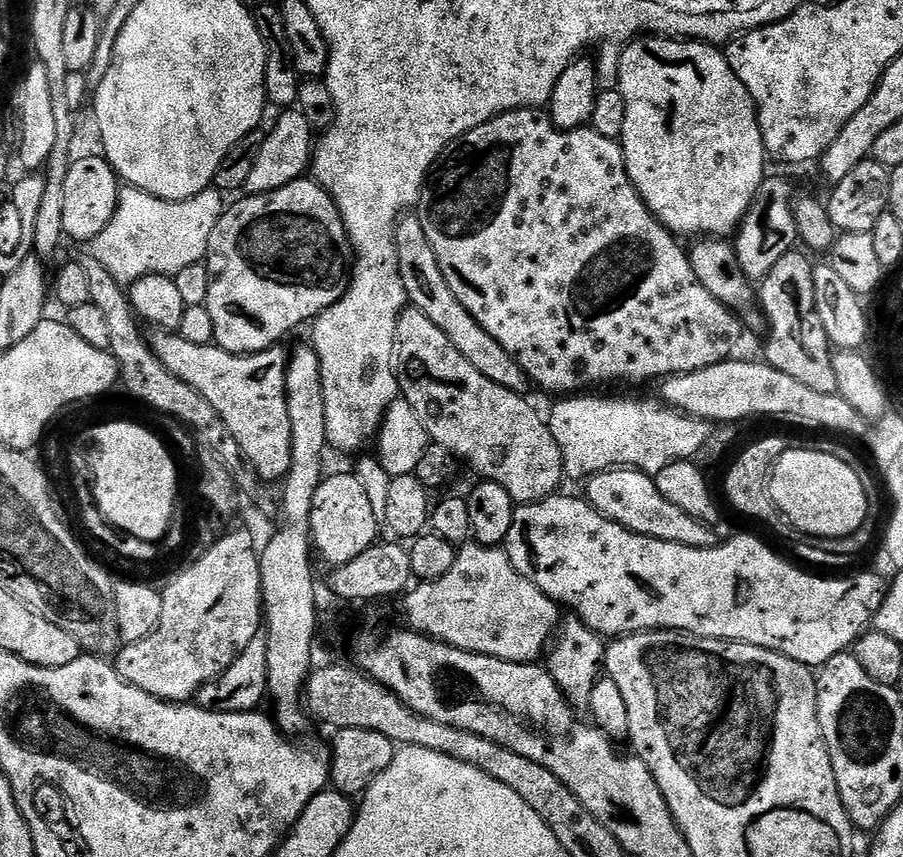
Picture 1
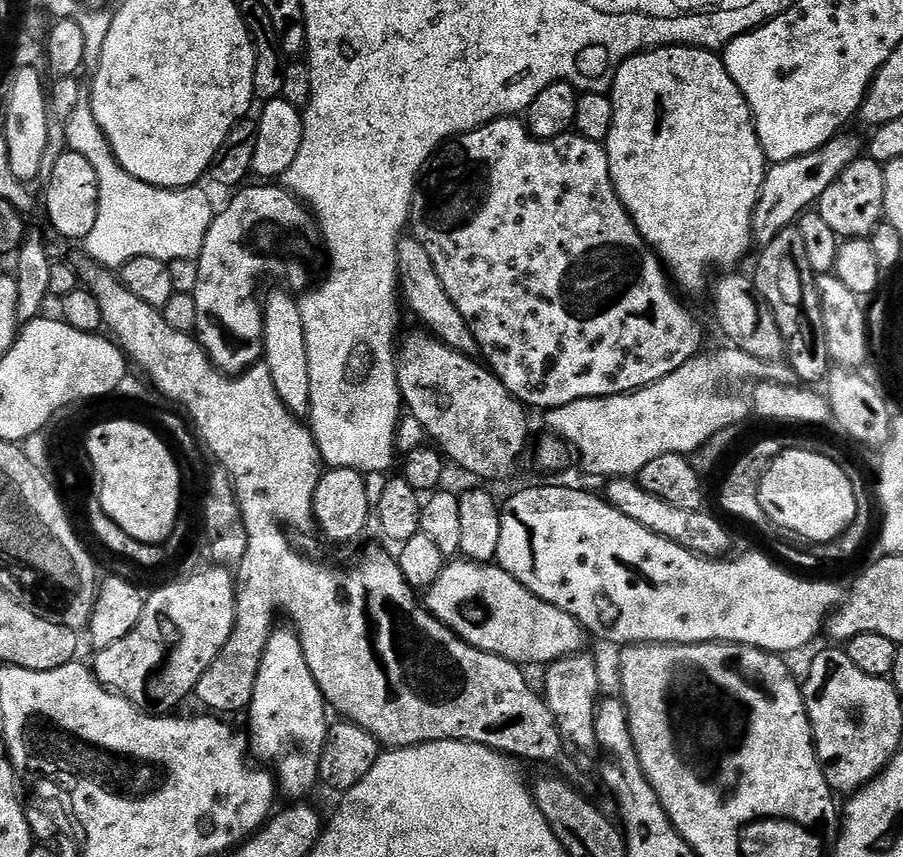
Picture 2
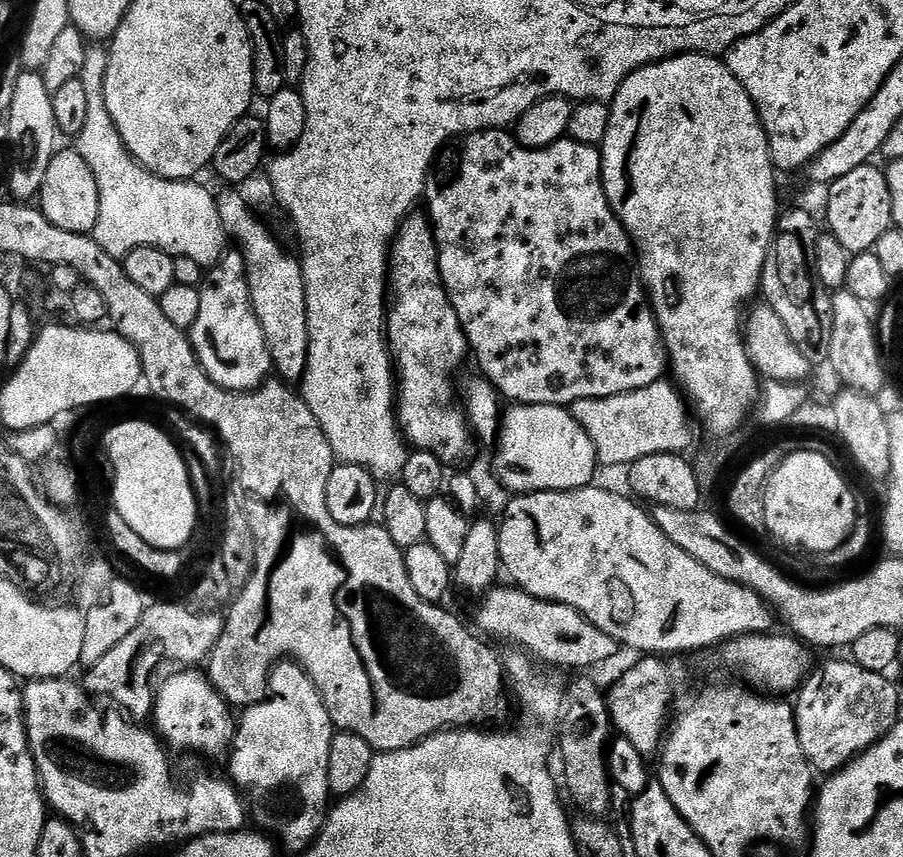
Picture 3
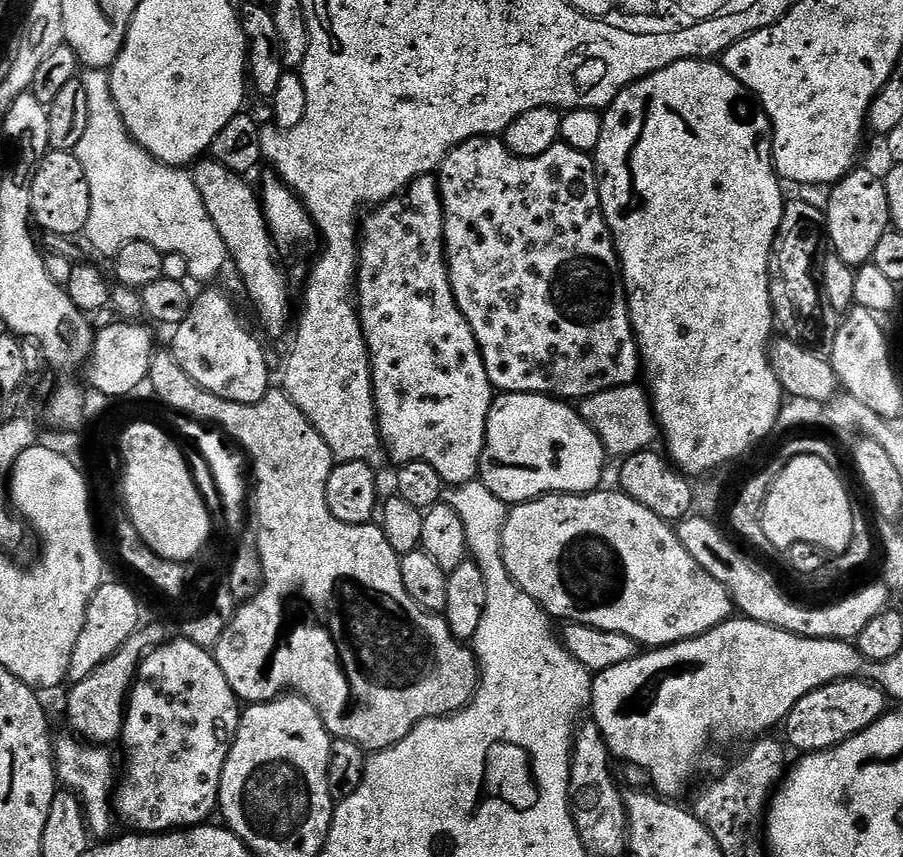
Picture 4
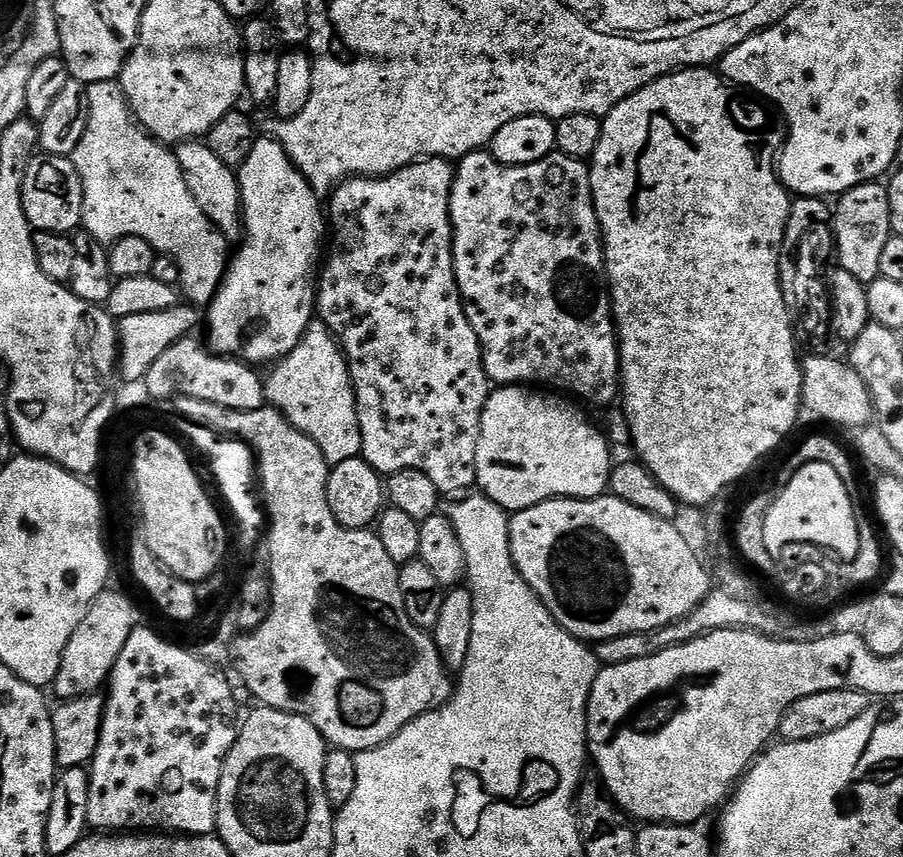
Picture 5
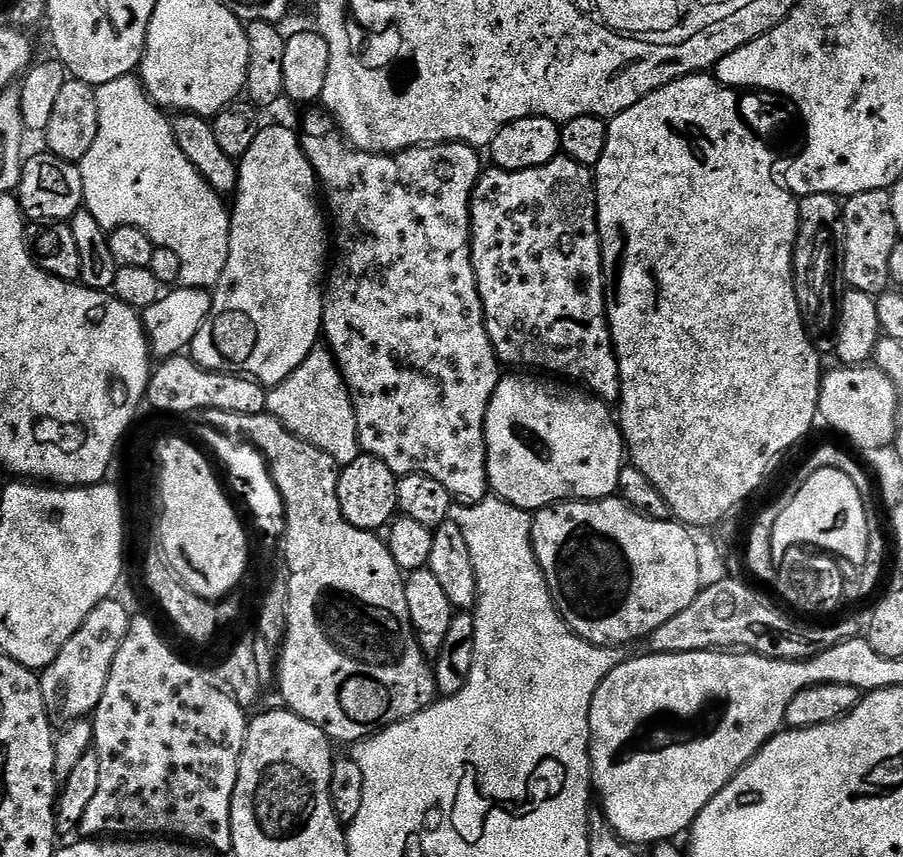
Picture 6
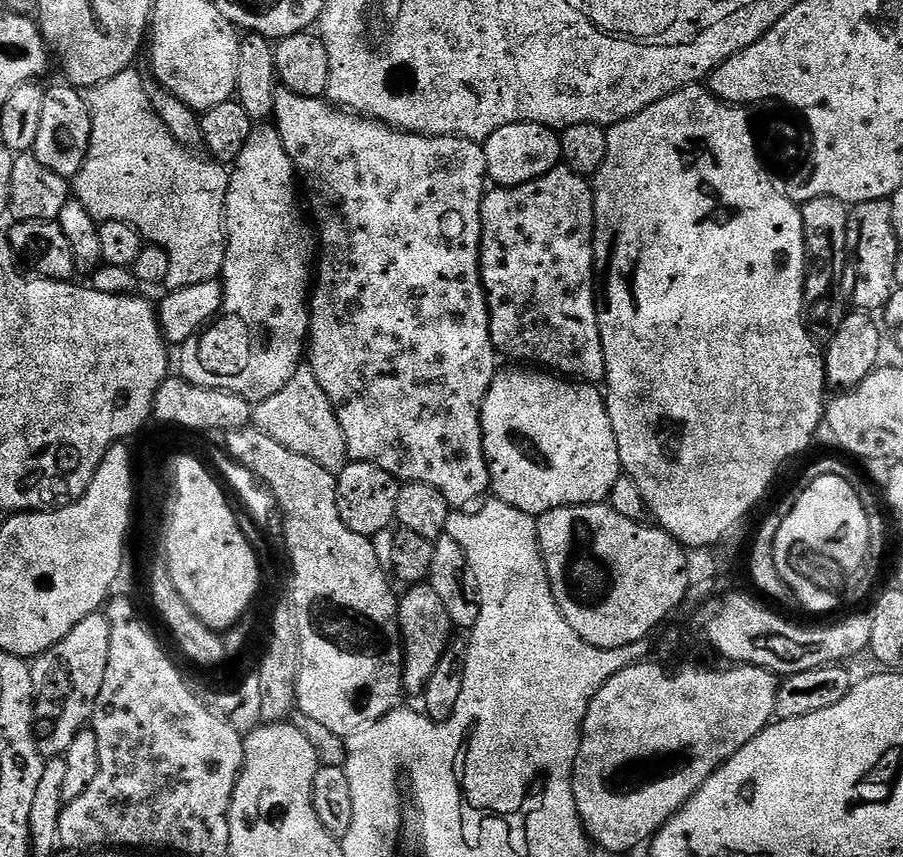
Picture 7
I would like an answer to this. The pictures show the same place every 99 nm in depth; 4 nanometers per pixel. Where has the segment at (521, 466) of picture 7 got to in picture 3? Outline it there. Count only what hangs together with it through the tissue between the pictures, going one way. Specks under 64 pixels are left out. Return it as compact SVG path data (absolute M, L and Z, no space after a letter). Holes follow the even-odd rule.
M512 404L503 413L500 434L494 445L496 457L492 468L496 476L512 491L512 494L530 492L573 492L575 488L587 488L593 483L592 475L598 469L594 442L567 407L558 404Z

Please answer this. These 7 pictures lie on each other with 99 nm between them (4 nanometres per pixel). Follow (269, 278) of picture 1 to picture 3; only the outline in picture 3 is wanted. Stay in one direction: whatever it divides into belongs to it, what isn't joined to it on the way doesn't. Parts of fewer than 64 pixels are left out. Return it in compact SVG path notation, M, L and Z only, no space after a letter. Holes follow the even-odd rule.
M228 250L211 265L200 288L202 307L198 319L190 329L192 349L202 370L217 384L231 392L252 392L269 379L273 371L272 359L258 326L248 293L248 279L244 276L244 260L239 251Z

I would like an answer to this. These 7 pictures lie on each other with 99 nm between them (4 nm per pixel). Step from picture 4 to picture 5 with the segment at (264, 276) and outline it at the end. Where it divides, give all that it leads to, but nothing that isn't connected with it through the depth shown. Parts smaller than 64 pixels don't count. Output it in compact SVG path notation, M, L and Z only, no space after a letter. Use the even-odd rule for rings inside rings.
M203 139L185 140L175 145L178 166L182 166L182 174L186 178L186 186L190 186L190 194L194 194L194 202L202 206L202 214L210 218L210 222L229 242L236 242L244 235L244 203L240 189L240 177Z

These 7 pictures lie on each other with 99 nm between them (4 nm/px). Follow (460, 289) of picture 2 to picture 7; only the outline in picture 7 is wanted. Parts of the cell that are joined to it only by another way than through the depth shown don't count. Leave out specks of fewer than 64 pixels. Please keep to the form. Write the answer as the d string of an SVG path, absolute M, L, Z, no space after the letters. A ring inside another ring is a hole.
M567 166L551 168L545 176L539 176L516 188L493 187L485 191L484 201L480 207L482 222L482 238L480 239L480 277L484 283L484 293L488 296L488 317L490 318L490 334L492 344L501 357L509 356L512 362L531 362L543 366L556 374L575 378L580 382L599 385L604 379L604 351L602 338L598 330L598 314L596 313L596 259L592 253L592 235L596 229L596 197L594 188L579 172Z

